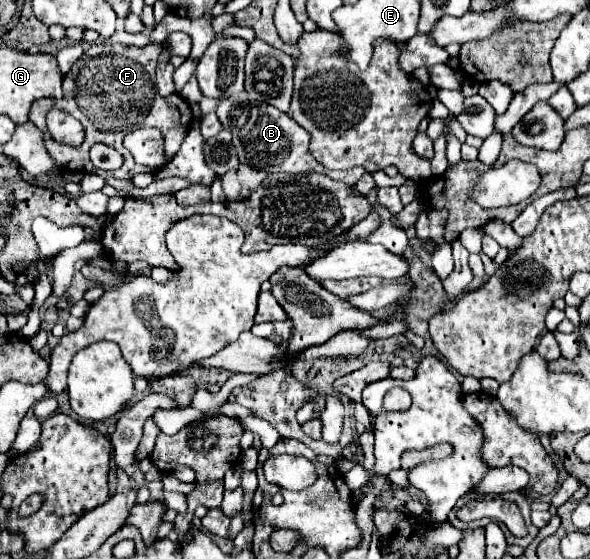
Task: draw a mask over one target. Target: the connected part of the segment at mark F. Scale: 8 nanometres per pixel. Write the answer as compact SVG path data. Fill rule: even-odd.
M151 43L145 47L135 45L93 45L89 47L77 63L71 67L71 71L63 79L63 97L61 99L37 99L29 111L29 121L37 125L37 129L43 133L43 141L47 147L47 153L55 161L55 165L63 171L77 171L77 173L99 173L101 177L119 177L119 179L133 179L135 173L149 171L147 167L141 167L135 163L135 159L125 151L123 137L131 129L141 127L157 127L165 137L165 155L167 159L173 159L173 155L179 151L189 125L191 125L191 111L185 99L179 95L159 97L155 91L155 67L157 57L161 53L159 43ZM57 105L63 111L69 111L75 119L83 123L85 129L85 141L79 147L73 145L61 145L57 143L45 125L45 113ZM93 143L105 143L115 147L123 157L125 163L117 171L93 171L93 163L89 159L89 147Z

